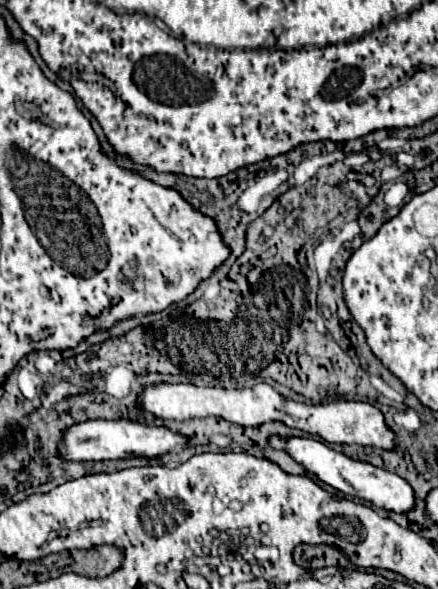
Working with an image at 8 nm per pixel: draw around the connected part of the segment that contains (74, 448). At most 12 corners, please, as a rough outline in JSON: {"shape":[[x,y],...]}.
{"shape":[[132,420],[62,430],[66,462],[162,456],[184,436]]}

